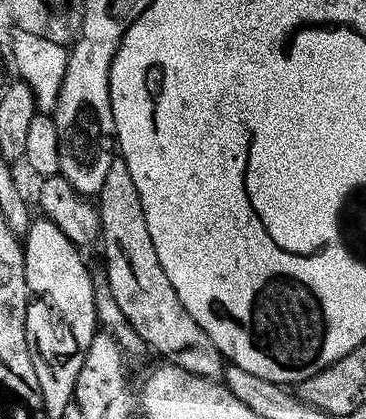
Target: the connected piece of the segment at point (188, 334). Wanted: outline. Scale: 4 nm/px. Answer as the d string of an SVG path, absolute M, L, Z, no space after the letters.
M120 158L111 159L103 185L96 197L98 223L100 225L100 245L106 255L105 287L110 289L112 298L116 298L116 306L120 306L120 314L124 314L130 329L142 339L143 345L162 355L161 359L168 364L188 370L188 374L202 376L205 380L218 380L224 372L222 351L200 330L196 318L184 310L184 302L176 298L176 290L172 290L172 282L168 282L168 274L164 274L164 266L160 266L160 258L156 258L156 246L152 246L152 238L148 234L148 222L144 222L144 210L140 206L140 194L136 194L136 186L128 173L127 164Z

